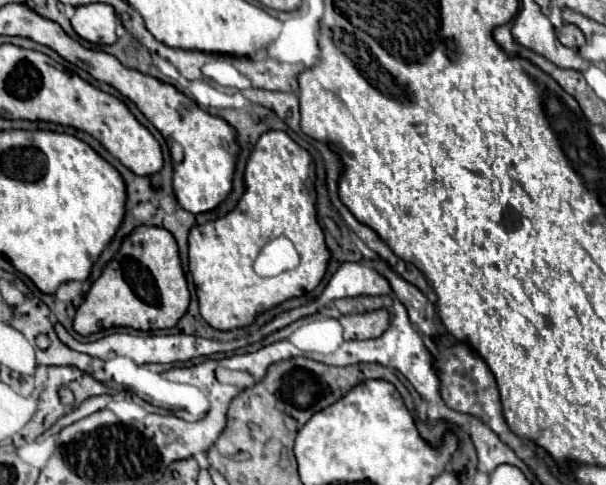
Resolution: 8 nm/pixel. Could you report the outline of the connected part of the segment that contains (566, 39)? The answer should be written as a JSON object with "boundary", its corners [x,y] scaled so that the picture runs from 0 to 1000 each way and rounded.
{"boundary":[[[931,52],[927,64],[921,68],[921,80],[924,80],[927,93],[934,93],[934,97],[941,97],[941,101],[960,101],[964,89],[967,89],[967,85],[964,85],[964,72],[960,72],[957,60],[947,56],[947,52]]]}

